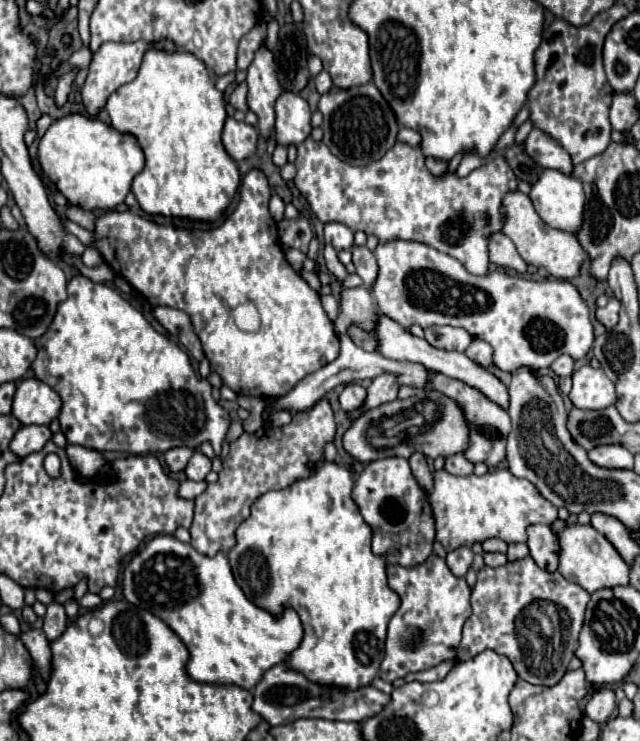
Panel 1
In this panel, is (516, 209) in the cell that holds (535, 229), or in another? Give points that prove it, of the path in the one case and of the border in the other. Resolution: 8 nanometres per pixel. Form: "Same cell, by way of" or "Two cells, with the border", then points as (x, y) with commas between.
Same cell, by way of (523, 222)

